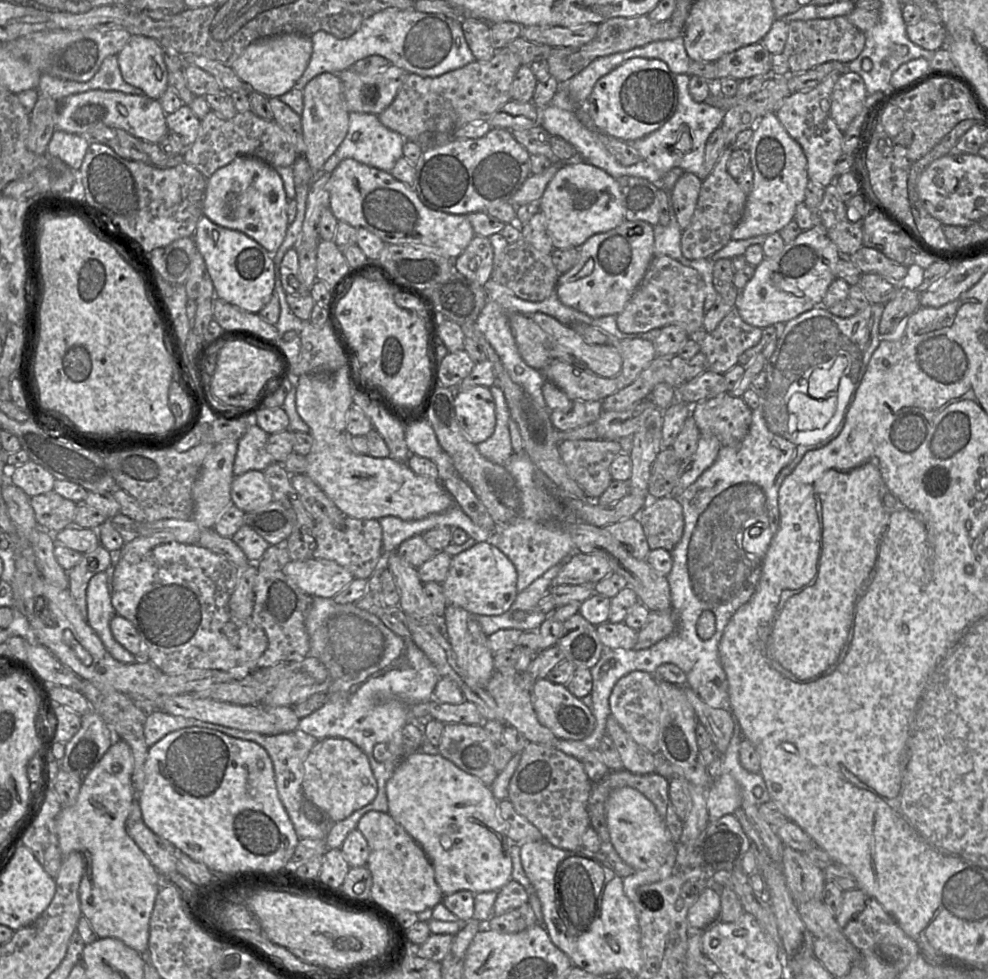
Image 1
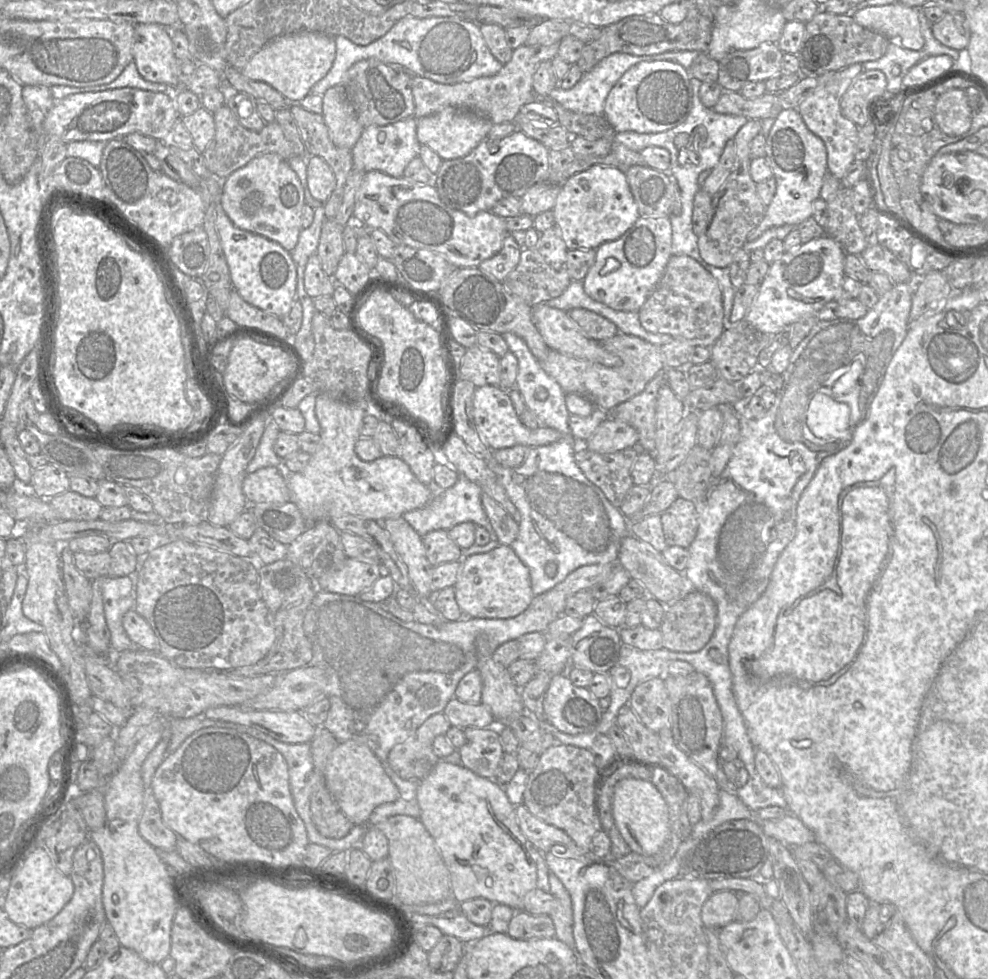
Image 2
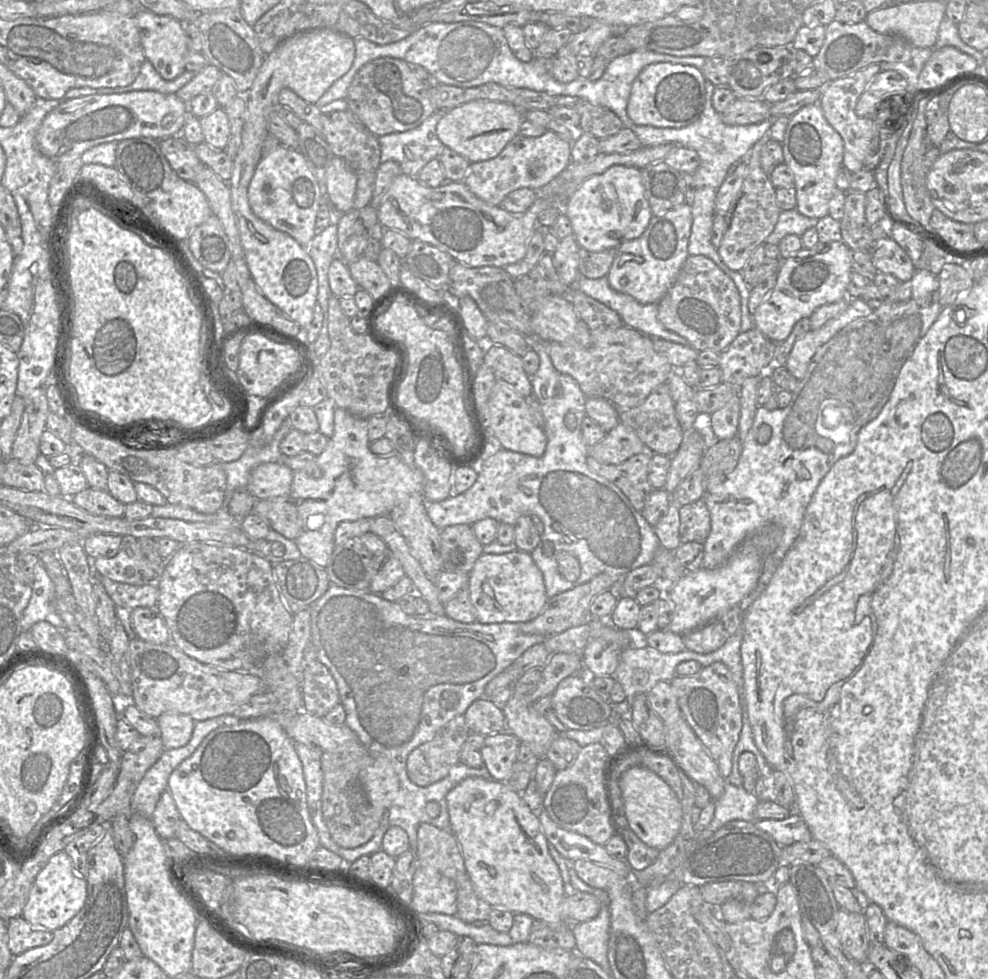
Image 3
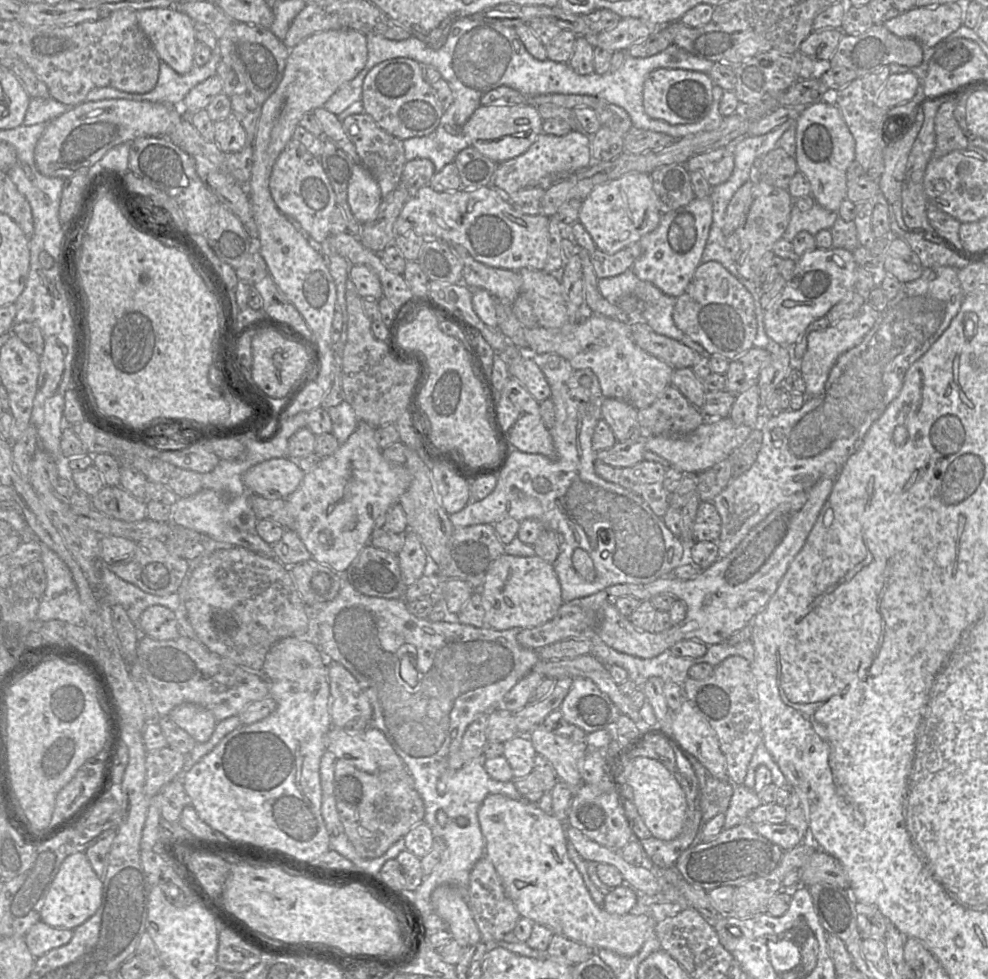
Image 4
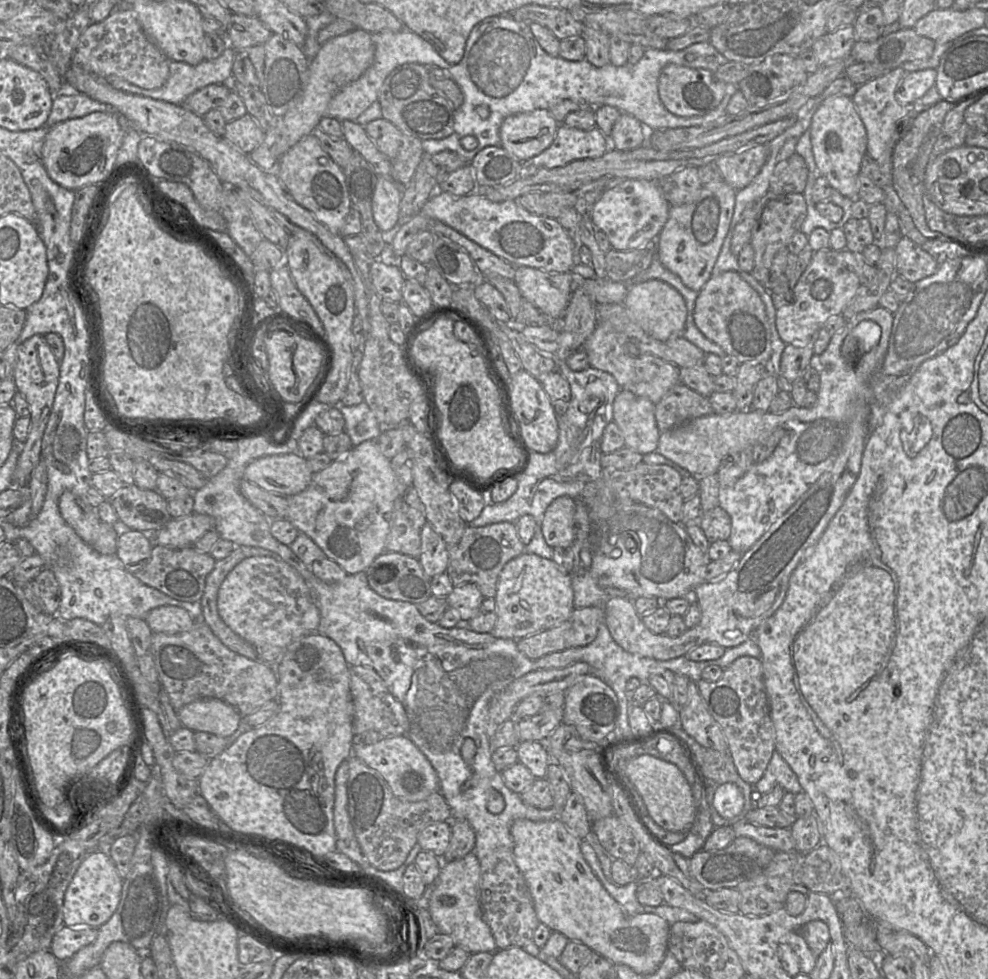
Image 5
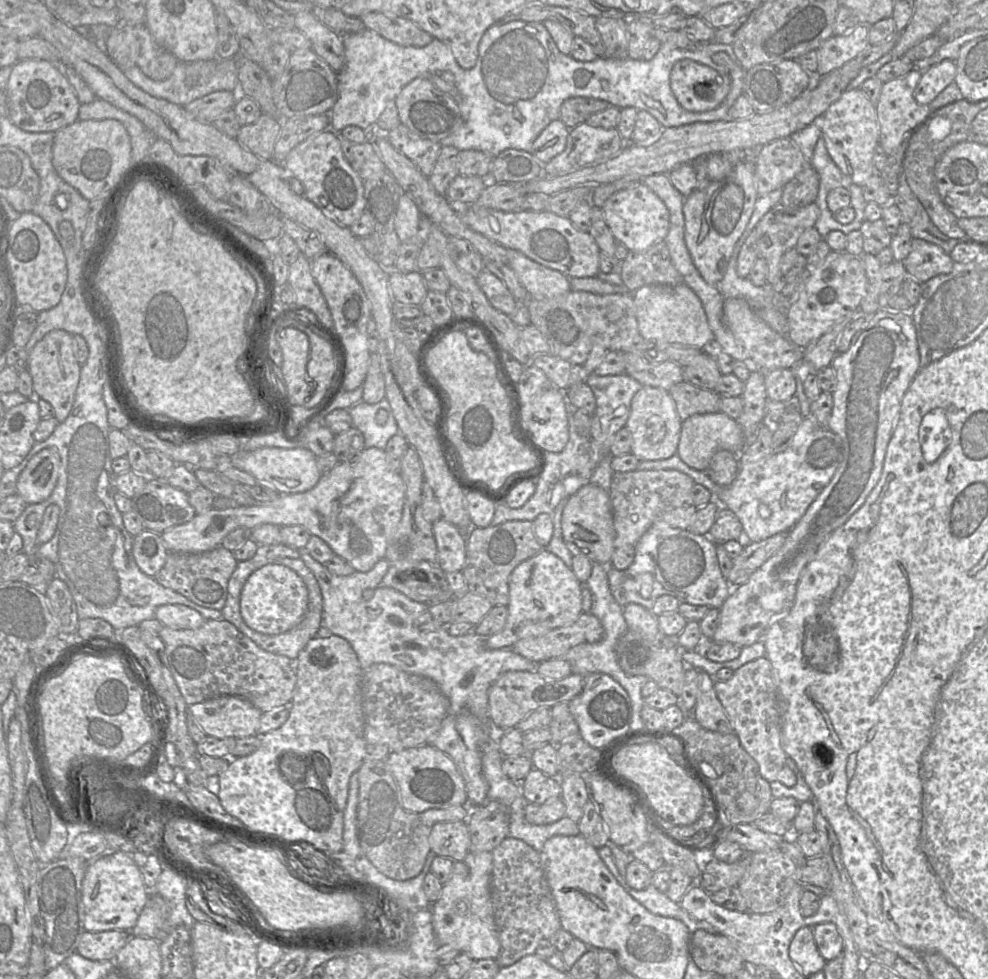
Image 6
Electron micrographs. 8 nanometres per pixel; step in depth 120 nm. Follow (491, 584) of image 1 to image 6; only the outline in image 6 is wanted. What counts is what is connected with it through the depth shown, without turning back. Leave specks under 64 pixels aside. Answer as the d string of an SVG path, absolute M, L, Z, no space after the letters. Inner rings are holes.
M546 549L517 565L509 576L508 586L506 624L500 632L486 639L485 644L489 649L512 648L520 640L569 625L583 613L584 584L577 579L571 567Z

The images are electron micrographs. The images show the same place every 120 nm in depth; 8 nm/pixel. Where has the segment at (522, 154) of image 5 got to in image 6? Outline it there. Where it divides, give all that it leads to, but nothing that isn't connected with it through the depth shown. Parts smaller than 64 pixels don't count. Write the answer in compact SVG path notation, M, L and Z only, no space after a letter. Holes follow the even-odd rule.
M556 119L551 121L533 143L533 154L544 164L560 154L566 146L569 128Z

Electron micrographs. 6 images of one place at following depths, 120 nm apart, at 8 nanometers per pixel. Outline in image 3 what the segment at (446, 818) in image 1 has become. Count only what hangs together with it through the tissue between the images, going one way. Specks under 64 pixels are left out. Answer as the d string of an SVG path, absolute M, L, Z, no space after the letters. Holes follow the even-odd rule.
M468 777L446 796L451 832L460 846L466 872L479 898L493 908L531 916L547 923L565 921L561 903L566 895L564 882L556 862L549 853L549 842L537 814L507 782Z

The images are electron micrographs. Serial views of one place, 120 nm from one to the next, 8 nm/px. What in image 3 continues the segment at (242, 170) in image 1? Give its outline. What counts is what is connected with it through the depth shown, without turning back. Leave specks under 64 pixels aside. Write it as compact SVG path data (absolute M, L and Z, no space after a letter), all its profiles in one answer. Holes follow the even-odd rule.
M284 145L267 149L257 163L248 186L253 213L275 229L293 237L305 247L316 235L316 216L321 206L320 183L303 155Z

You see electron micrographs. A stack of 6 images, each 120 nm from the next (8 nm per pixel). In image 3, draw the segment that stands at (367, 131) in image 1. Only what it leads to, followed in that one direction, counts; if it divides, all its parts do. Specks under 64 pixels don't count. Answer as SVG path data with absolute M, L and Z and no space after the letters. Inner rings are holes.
M434 112L414 129L379 136L381 161L394 161L399 164L403 175L416 177L429 161L437 159L446 148L436 133L444 113Z

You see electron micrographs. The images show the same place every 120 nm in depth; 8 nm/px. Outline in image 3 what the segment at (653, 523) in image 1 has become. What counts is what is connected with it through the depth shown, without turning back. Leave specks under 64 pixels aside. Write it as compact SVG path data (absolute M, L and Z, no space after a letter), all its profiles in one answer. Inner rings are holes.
M703 499L679 508L679 535L682 543L704 543L711 531L710 512Z

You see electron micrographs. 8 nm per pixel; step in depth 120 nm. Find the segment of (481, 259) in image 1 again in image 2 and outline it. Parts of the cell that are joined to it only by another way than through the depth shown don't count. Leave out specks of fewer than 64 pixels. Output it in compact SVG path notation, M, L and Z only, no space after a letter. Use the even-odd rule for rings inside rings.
M526 230L511 232L506 236L501 250L492 257L482 261L478 268L493 275L500 281L517 266L520 260Z

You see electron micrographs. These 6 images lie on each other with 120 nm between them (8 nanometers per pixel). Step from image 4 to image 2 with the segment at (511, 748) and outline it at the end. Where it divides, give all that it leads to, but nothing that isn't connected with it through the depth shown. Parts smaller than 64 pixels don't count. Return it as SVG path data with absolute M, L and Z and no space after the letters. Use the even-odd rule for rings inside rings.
M465 728L465 744L457 749L461 765L475 774L495 779L500 761L504 755L499 728Z

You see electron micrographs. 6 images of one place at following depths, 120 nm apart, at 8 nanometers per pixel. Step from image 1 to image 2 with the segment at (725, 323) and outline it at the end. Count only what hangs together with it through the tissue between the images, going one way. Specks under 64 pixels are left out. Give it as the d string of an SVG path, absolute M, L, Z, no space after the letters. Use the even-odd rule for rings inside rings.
M745 320L732 324L710 347L718 377L736 382L757 370L759 354L773 339L774 335L757 330Z

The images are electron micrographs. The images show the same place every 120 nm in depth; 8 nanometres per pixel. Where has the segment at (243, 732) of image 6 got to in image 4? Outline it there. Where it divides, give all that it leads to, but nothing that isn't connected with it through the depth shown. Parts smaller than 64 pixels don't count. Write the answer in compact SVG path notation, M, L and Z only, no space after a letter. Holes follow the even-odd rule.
M192 703L176 706L167 717L192 736L197 743L208 741L217 724L209 710Z

